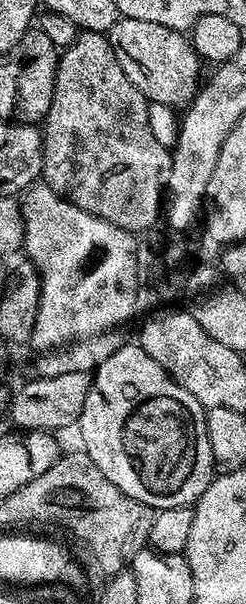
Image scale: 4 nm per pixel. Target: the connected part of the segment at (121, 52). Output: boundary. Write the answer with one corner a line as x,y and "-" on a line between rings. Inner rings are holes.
121,16
110,26
107,35
119,66
123,66
123,74
131,78
150,104
166,104
177,110
197,95
203,61
185,32
159,26
159,22
139,22
139,18

